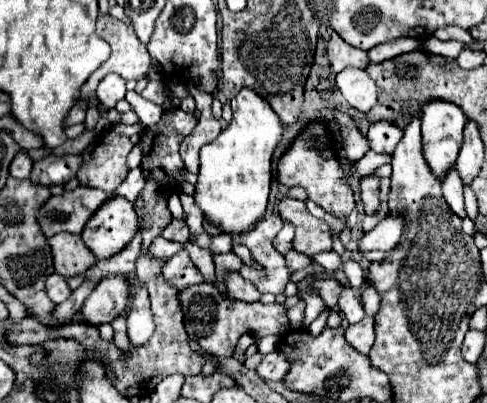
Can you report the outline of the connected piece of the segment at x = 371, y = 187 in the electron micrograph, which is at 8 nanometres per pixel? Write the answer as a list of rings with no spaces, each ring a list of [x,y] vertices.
[[[368,174],[362,178],[362,184],[360,184],[360,190],[362,190],[362,202],[364,202],[364,212],[366,214],[374,214],[378,210],[378,196],[380,196],[380,178],[374,176],[374,174]]]

